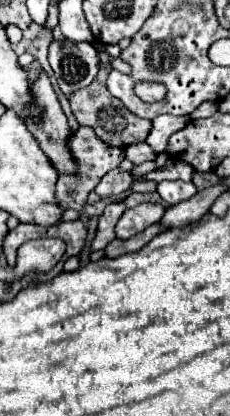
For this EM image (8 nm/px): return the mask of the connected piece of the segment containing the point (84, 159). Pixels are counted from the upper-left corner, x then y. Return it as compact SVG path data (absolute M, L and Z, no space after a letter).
M80 128L78 132L74 132L70 136L70 152L74 154L76 162L78 162L78 176L66 176L62 174L58 178L58 184L56 184L56 198L58 202L62 204L62 208L74 208L74 210L82 210L84 204L86 204L86 198L88 194L96 188L96 184L102 180L102 176L114 168L120 166L120 162L124 160L124 150L122 148L112 148L112 146L106 146L100 138L96 138L94 130L90 128Z

